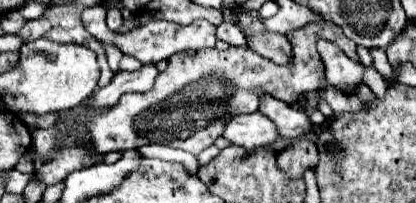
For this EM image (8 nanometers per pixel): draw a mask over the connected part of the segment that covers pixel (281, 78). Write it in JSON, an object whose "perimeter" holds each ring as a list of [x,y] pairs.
{"perimeter":[[[312,22],[302,28],[286,32],[292,44],[292,58],[286,66],[278,66],[254,54],[248,46],[230,46],[226,52],[216,48],[186,50],[182,54],[172,54],[168,66],[158,74],[156,84],[148,92],[126,92],[118,104],[104,112],[90,112],[86,116],[88,132],[94,140],[94,150],[106,152],[126,152],[140,148],[142,142],[168,144],[172,148],[182,148],[198,156],[208,148],[208,124],[216,120],[234,118],[234,114],[256,112],[258,98],[270,94],[286,104],[294,104],[302,94],[320,90],[324,68],[316,50],[318,40],[328,40],[344,50],[344,54],[360,62],[354,42],[342,34],[340,26],[332,22]]]}

